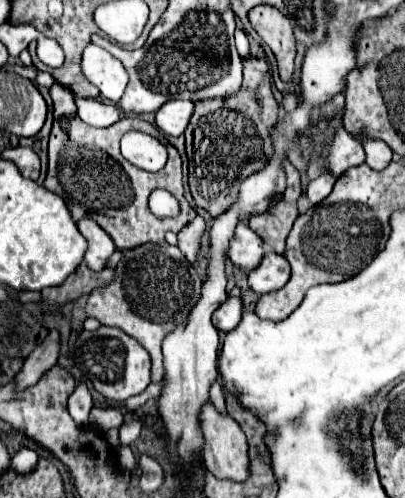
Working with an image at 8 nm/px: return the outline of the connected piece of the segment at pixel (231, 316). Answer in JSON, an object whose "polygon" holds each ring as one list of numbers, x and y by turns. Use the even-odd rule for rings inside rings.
{"polygon":[[228,297,220,305,220,309,214,313,212,323,214,323,214,327,218,331,228,333,228,331,232,331,240,323,240,319,242,319,242,301,236,299,236,297]]}

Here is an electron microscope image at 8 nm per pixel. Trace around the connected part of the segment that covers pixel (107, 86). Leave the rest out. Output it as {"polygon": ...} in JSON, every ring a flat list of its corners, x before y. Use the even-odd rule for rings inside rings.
{"polygon":[[90,43,82,55,82,69,86,79,96,85,106,99,114,103,120,101,128,85,128,73,116,57,112,57,106,49]]}

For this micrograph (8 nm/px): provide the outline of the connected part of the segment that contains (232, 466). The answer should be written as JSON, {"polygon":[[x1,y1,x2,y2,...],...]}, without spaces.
{"polygon":[[212,403,202,407,200,413,202,431,206,439,204,447,204,467,216,477,216,479,230,479,230,481,246,481,250,477,250,459,248,459,248,441,240,425,230,415,220,415]]}

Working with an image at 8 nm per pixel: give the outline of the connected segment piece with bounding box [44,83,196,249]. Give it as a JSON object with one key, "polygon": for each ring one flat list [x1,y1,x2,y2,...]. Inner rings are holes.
{"polygon":[[54,83,50,87,50,95,54,101,54,125,48,147,50,167,44,187,64,199,74,221,86,217,94,219,112,237,118,249,134,249,144,243,162,243,166,231,178,233,182,227,186,227,186,223,190,223,190,219,196,217,196,211,184,199,180,153,174,145,168,143,168,139,158,131,158,127,140,117,122,117,112,127,94,129,86,125,82,119,78,119,72,91,66,91,66,87,62,87,60,83],[134,129,144,131,166,145,168,163,162,171,150,173,144,169,136,169,132,163,124,161,124,157,120,155,120,137],[158,187,170,191,180,201,180,217,158,219,150,213,148,195]]}

